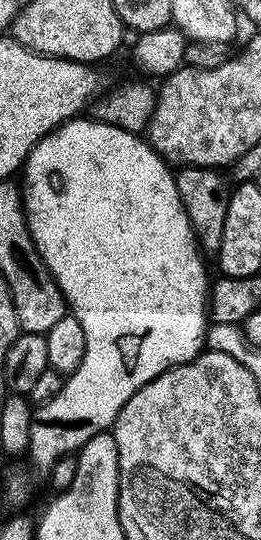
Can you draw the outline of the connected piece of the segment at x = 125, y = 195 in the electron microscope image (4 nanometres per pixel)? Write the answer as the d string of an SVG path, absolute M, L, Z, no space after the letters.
M95 118L84 119L68 120L65 124L58 125L50 134L46 134L30 150L22 169L24 217L28 220L32 241L38 254L44 260L49 274L55 278L56 285L62 290L71 315L76 316L78 322L82 322L82 334L86 334L86 354L78 370L63 381L61 388L54 394L54 398L39 405L34 412L35 419L39 422L33 423L29 431L28 452L33 462L43 470L54 467L60 456L75 453L91 436L109 431L118 418L119 411L126 406L126 402L130 402L130 398L136 395L139 388L146 386L146 382L158 378L158 374L174 366L185 364L187 360L193 360L195 356L199 356L205 347L206 333L210 327L210 277L208 278L208 272L204 269L205 257L198 247L186 210L183 209L183 204L179 200L173 169L148 145L147 139L141 138L137 133L118 130L118 126L103 124L101 120Z

